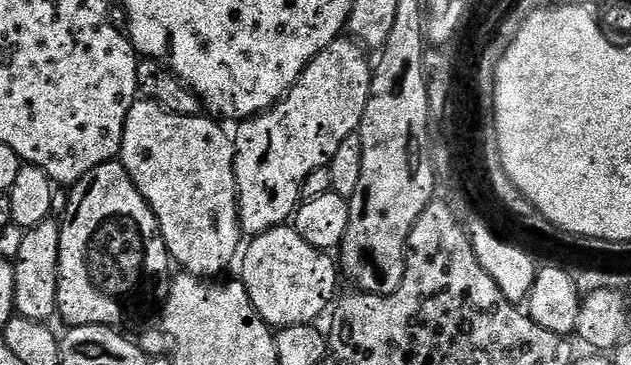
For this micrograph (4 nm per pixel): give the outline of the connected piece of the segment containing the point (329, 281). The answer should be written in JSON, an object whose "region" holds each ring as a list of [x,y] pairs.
{"region":[[[289,224],[257,234],[251,241],[254,242],[247,249],[245,246],[240,257],[240,280],[248,291],[248,299],[252,299],[252,307],[271,327],[315,324],[317,317],[331,308],[339,292],[340,269],[335,258],[333,261],[329,252],[304,243]]]}

